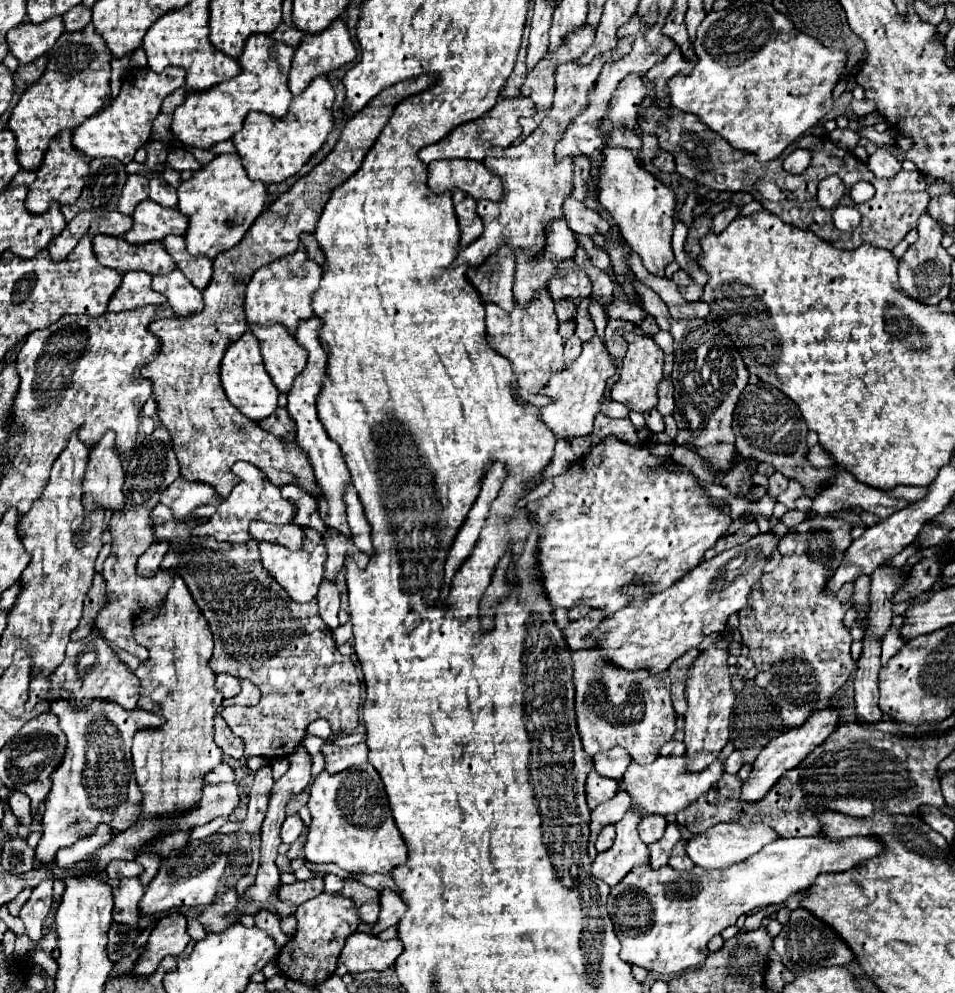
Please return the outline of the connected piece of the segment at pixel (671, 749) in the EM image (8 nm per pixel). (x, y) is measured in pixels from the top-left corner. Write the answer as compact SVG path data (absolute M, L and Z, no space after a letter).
M671 739L671 741L667 741L667 743L661 747L659 753L661 753L661 755L681 755L681 753L685 753L685 745L683 745L681 741Z

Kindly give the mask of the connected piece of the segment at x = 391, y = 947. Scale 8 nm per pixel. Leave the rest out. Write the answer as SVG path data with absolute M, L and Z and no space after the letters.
M353 933L339 955L339 963L347 967L349 973L363 973L363 971L383 971L395 963L401 955L403 943L399 939L379 941L371 933Z

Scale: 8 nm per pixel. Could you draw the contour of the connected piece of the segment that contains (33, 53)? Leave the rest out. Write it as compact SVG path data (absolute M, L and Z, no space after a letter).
M51 17L41 25L21 23L17 25L17 29L11 29L7 33L7 45L9 51L19 59L19 63L29 63L35 61L39 55L47 53L61 33L63 33L61 17Z

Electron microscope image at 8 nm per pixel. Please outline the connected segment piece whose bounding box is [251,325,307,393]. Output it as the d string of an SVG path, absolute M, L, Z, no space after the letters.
M251 325L251 331L259 339L263 365L275 387L281 393L287 393L295 375L299 375L305 367L305 349L297 345L295 337L283 325Z

